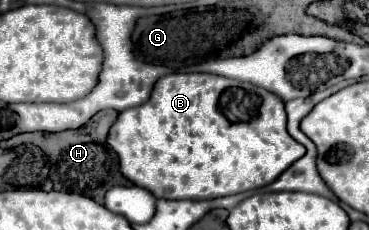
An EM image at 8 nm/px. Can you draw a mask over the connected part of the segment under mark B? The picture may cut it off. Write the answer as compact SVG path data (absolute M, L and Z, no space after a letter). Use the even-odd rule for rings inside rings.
M171 73L171 75L161 77L153 85L153 91L151 91L151 97L147 103L119 113L117 121L109 129L107 143L119 155L121 175L125 179L129 179L133 185L139 185L139 187L147 189L149 193L153 193L157 199L161 199L161 197L163 199L217 199L217 197L227 197L227 195L259 189L259 187L273 183L291 163L295 163L297 159L301 159L305 155L305 147L301 143L297 143L285 129L285 107L283 107L283 101L279 95L275 95L263 87L251 85L251 83L243 83L243 81L235 81L235 79L227 79L227 77L219 77L219 75L211 75L211 73ZM225 111L227 113L239 111L239 121L231 121L229 117L225 117Z

